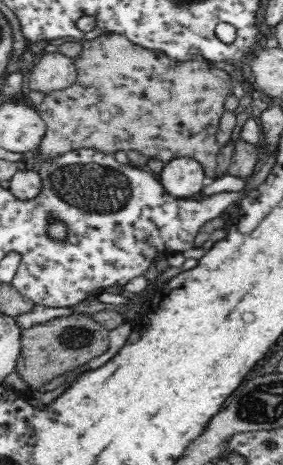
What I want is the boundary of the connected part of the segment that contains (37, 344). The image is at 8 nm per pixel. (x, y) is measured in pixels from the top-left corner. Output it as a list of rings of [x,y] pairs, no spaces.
[[[73,313],[22,329],[20,357],[16,372],[34,389],[44,386],[54,377],[77,369],[105,353],[109,347],[109,330],[93,320],[92,315]]]

